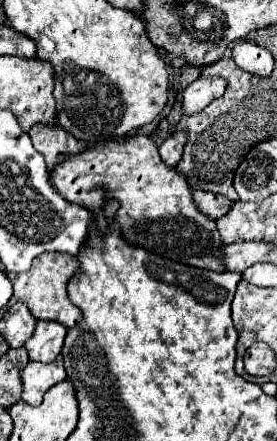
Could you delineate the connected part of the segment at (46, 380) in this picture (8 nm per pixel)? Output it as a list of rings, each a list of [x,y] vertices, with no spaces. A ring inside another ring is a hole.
[[[59,355],[55,361],[51,363],[37,363],[31,361],[23,373],[23,401],[27,401],[29,405],[39,405],[43,401],[43,395],[47,389],[51,389],[53,385],[65,381],[65,367],[63,367],[63,357]]]

